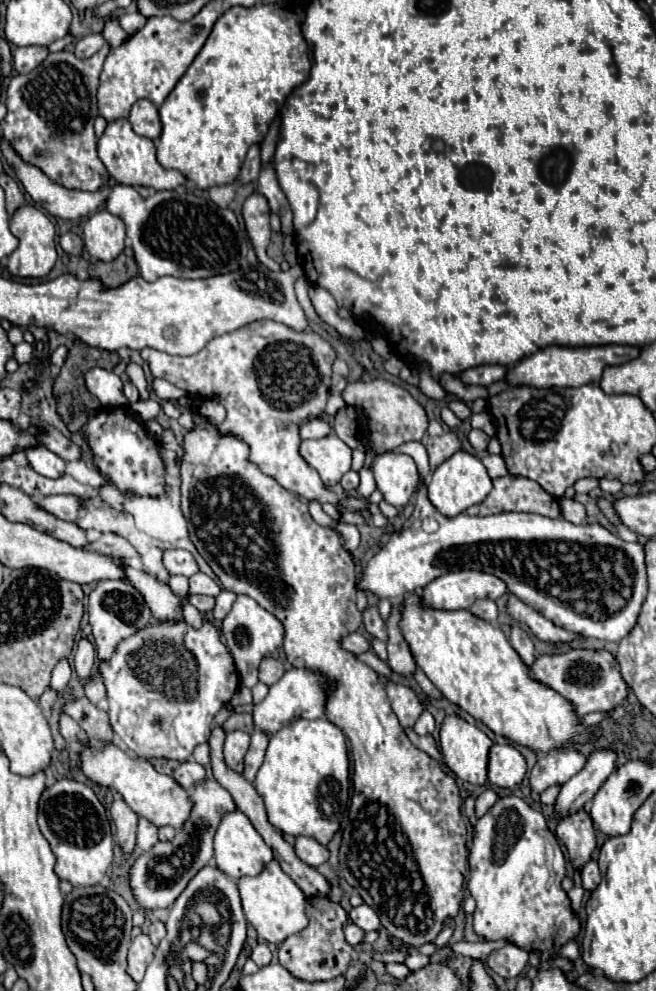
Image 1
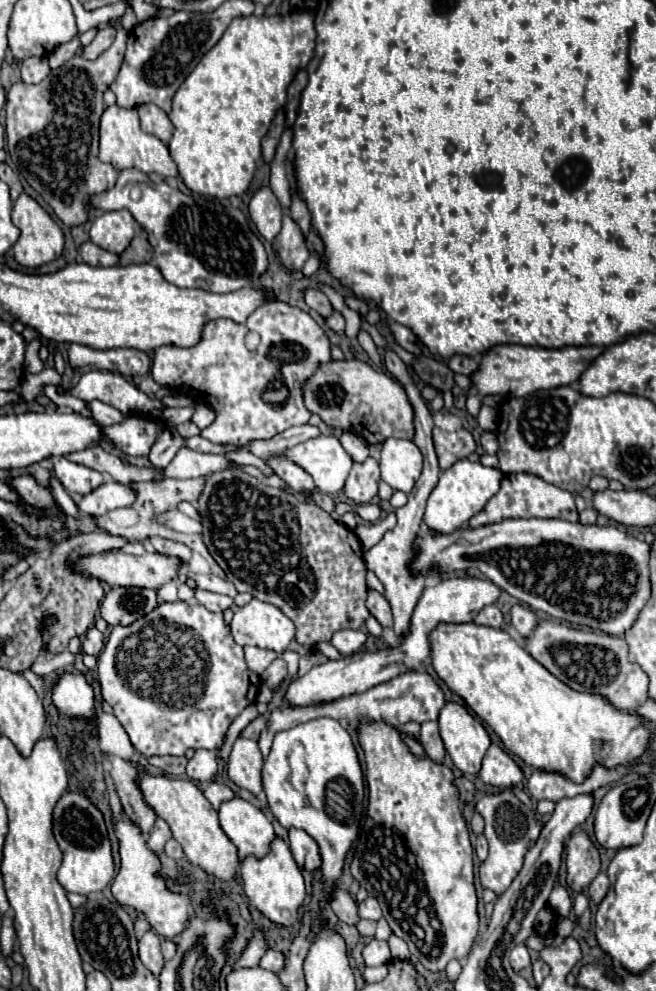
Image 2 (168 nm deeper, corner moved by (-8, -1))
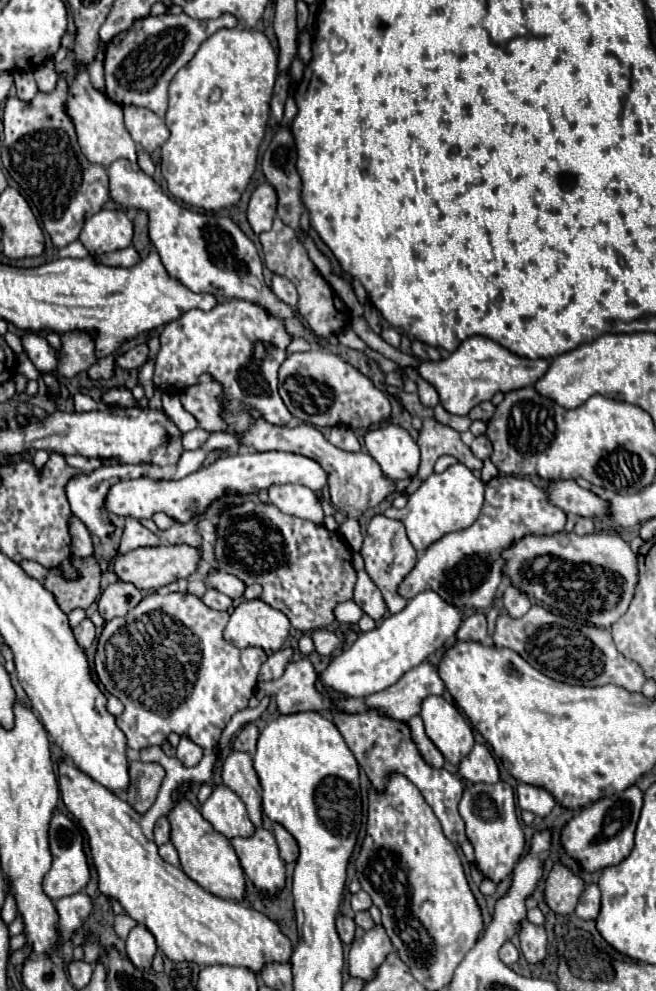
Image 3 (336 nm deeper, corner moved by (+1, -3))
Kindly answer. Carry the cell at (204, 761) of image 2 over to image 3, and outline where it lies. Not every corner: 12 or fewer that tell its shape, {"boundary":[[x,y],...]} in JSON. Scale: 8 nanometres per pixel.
{"boundary":[[181,736],[175,754],[185,766],[195,766],[203,750]]}

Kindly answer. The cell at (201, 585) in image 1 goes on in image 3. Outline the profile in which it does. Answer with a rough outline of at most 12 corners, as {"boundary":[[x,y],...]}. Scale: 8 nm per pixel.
{"boundary":[[227,572],[209,574],[205,586],[241,598],[245,582]]}

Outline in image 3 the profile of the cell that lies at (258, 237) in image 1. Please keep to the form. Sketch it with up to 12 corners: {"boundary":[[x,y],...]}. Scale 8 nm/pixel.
{"boundary":[[265,182],[251,194],[247,218],[255,234],[271,230],[275,188]]}

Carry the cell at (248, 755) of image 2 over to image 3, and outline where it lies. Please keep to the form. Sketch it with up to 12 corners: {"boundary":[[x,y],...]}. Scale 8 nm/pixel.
{"boundary":[[247,752],[223,762],[223,784],[247,806],[261,826],[261,784]]}

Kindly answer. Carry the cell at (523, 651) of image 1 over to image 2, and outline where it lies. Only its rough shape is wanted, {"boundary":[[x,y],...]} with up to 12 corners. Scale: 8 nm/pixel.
{"boundary":[[520,604],[512,608],[512,626],[526,640],[538,626],[536,614]]}

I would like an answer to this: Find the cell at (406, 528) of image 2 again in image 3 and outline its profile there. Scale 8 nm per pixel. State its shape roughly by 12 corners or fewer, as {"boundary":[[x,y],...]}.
{"boundary":[[371,518],[361,554],[365,570],[397,614],[397,586],[415,566],[403,522]]}

